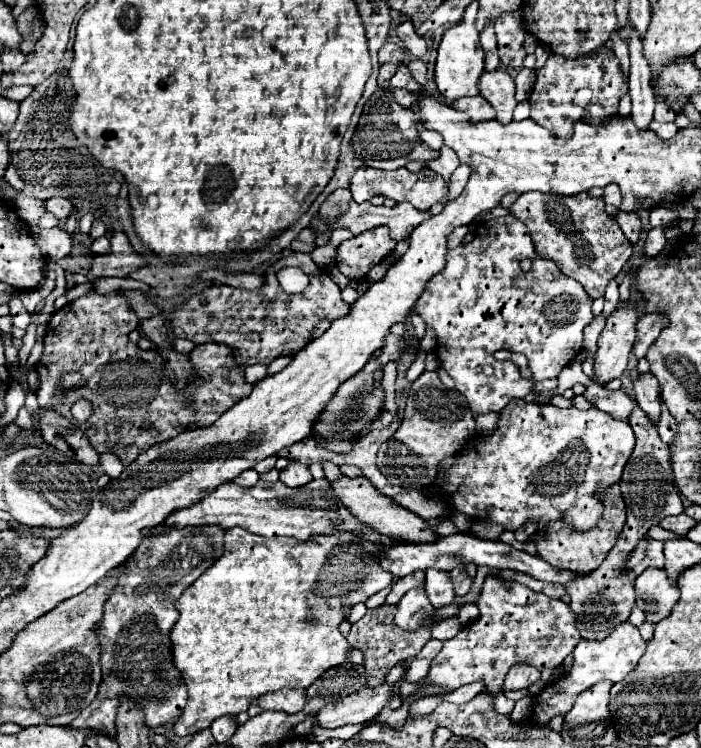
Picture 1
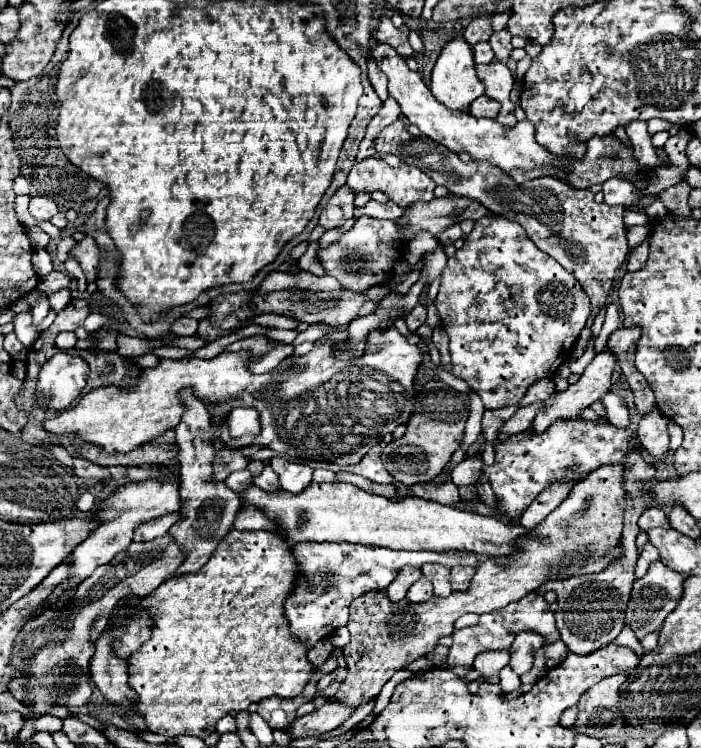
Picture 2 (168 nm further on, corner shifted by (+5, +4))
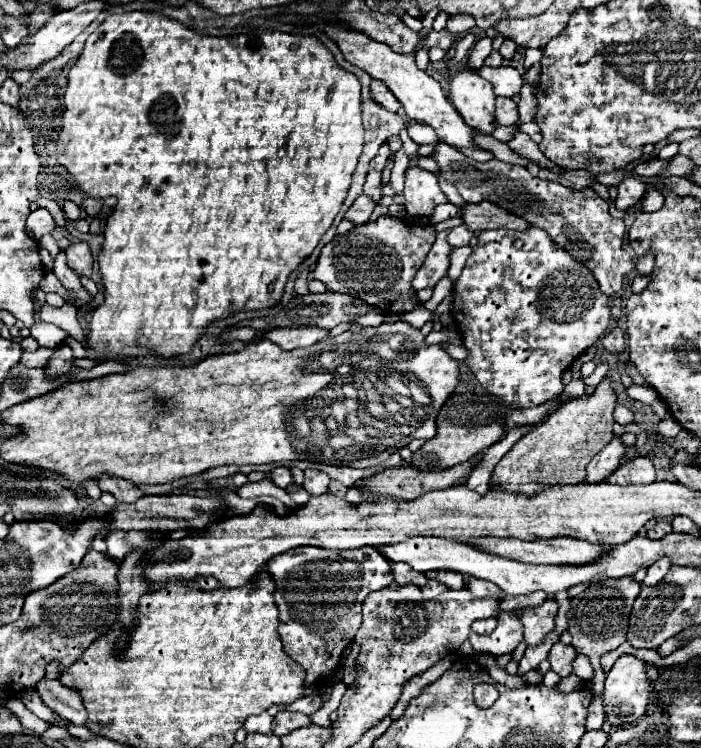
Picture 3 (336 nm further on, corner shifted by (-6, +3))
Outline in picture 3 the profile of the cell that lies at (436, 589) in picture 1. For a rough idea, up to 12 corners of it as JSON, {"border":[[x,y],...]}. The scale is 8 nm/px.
{"border":[[440,572],[438,580],[452,590],[464,588],[458,572]]}

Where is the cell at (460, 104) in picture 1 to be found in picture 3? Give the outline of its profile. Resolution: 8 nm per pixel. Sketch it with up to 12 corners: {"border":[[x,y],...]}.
{"border":[[496,98],[496,124],[518,122],[518,106],[512,98]]}

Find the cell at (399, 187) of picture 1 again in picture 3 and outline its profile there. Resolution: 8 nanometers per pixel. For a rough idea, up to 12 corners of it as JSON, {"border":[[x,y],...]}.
{"border":[[406,170],[404,198],[410,216],[430,216],[448,202],[438,176]]}

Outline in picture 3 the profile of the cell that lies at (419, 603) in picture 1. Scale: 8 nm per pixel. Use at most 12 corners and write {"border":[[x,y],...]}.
{"border":[[428,580],[422,588],[424,598],[440,596],[446,586],[438,580]]}

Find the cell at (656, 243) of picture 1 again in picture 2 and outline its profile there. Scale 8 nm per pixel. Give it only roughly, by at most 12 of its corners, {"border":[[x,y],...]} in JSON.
{"border":[[649,243],[631,249],[627,271],[639,271],[645,265]]}

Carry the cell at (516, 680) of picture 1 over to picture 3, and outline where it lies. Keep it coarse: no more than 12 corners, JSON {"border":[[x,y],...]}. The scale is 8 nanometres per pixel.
{"border":[[556,600],[524,608],[524,640],[538,646],[554,630]]}

